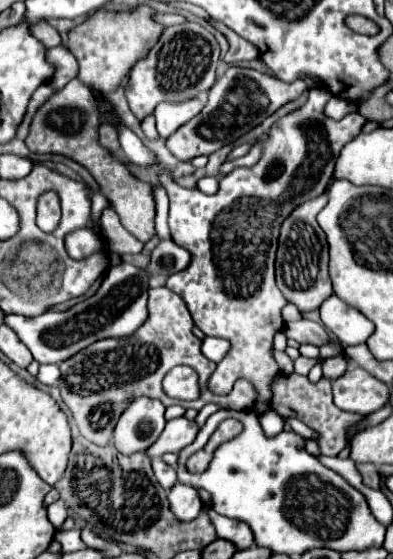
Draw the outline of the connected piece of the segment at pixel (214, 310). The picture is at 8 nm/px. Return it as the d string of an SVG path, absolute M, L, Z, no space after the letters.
M311 89L309 101L299 111L281 117L269 129L259 163L221 177L217 195L179 187L169 173L161 173L169 195L171 237L191 253L189 267L171 275L167 287L185 299L195 325L205 335L231 341L231 351L209 379L213 393L229 393L233 383L243 377L257 389L257 403L271 399L271 385L279 375L273 359L273 335L285 325L281 309L287 305L275 285L273 267L279 227L295 205L315 199L327 189L339 151L361 133L365 123L359 113L347 113L341 121L327 119L323 107L329 99L327 91Z

